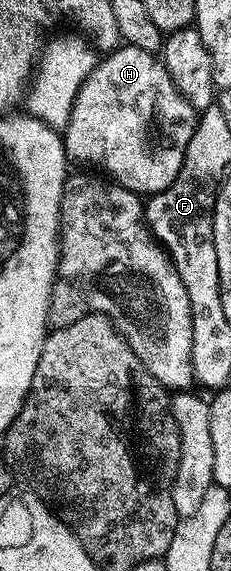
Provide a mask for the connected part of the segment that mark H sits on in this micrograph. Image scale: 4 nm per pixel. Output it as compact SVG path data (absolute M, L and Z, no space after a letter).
M123 44L118 50L112 50L96 61L93 72L89 72L77 92L77 100L73 100L73 112L61 137L72 163L92 162L100 166L95 168L119 185L140 196L150 196L169 188L177 172L181 172L185 148L189 148L196 121L196 110L191 107L189 100L181 96L181 92L177 92L162 61L150 50Z

